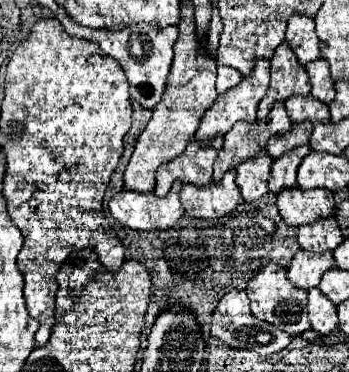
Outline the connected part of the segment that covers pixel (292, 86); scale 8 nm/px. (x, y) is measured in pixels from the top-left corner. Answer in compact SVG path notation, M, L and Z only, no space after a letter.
M284 41L282 45L278 45L274 57L270 59L270 87L264 99L260 101L256 121L266 119L276 101L284 103L292 95L308 95L308 93L310 93L310 83L306 71L302 65L298 65L290 45Z

